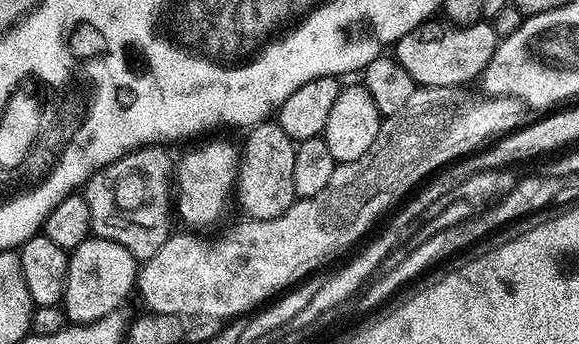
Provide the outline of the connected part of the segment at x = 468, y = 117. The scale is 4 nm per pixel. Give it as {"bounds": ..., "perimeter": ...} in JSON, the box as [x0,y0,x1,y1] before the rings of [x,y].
{"bounds":[137,86,525,318],"perimeter":[[[467,86],[416,87],[413,98],[409,98],[409,102],[405,102],[397,114],[382,117],[373,146],[369,146],[361,158],[344,164],[336,163],[333,178],[329,178],[329,186],[325,186],[321,194],[313,194],[313,198],[296,199],[282,216],[268,220],[240,219],[240,224],[235,224],[220,234],[216,244],[210,244],[199,236],[168,236],[161,250],[157,250],[153,258],[142,261],[139,269],[137,290],[143,294],[143,300],[148,304],[146,307],[169,317],[192,318],[191,316],[199,315],[239,318],[306,280],[319,270],[323,260],[345,251],[350,244],[357,243],[370,230],[371,223],[394,200],[402,201],[412,189],[422,185],[444,166],[472,155],[488,142],[516,131],[524,123],[525,105],[516,96],[474,96],[471,90]]]}

